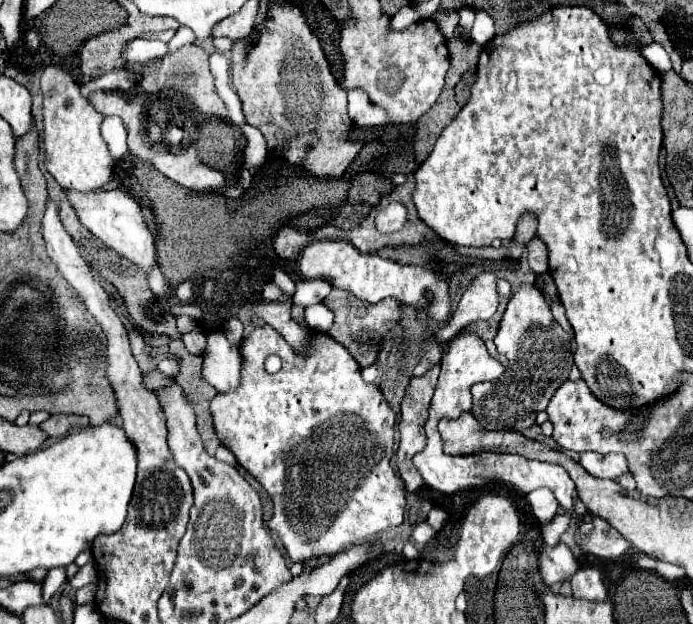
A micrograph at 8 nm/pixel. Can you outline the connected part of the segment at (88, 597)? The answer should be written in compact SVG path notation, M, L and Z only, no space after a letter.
M96 584L82 586L78 590L78 604L92 604L94 602L94 594L96 594Z

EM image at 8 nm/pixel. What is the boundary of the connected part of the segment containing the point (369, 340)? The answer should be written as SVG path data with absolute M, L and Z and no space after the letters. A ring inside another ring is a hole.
M332 288L332 292L328 294L328 298L322 304L334 312L334 324L328 330L328 334L336 342L340 342L356 358L356 362L362 368L376 362L380 342L382 342L384 334L396 326L396 322L400 318L400 310L402 310L402 304L396 304L396 300L382 300L378 304L368 304L368 302L356 300L352 294L338 290L338 288Z

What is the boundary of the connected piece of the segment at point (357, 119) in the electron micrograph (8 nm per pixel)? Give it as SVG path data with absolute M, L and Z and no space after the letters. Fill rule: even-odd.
M360 88L348 92L348 112L356 126L382 126L388 124L388 114L368 100L368 94Z

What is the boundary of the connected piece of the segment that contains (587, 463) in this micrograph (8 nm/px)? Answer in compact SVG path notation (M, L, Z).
M584 452L580 454L580 464L598 478L612 478L616 480L620 474L628 472L628 462L624 460L624 454L594 454L594 452Z

